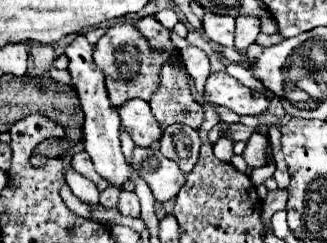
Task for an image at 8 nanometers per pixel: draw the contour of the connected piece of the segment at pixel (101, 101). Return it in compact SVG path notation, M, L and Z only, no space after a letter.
M79 34L65 50L65 56L69 58L69 74L73 80L73 88L81 100L81 108L85 112L85 124L83 124L83 138L85 138L85 152L91 156L95 170L101 178L105 178L109 182L109 186L113 188L123 188L123 184L127 180L131 180L131 172L129 166L125 162L125 156L121 152L121 142L119 142L119 112L117 108L111 106L111 100L107 96L107 88L105 88L105 76L103 72L97 68L97 64L93 62L93 46L87 42L87 38L83 34Z

